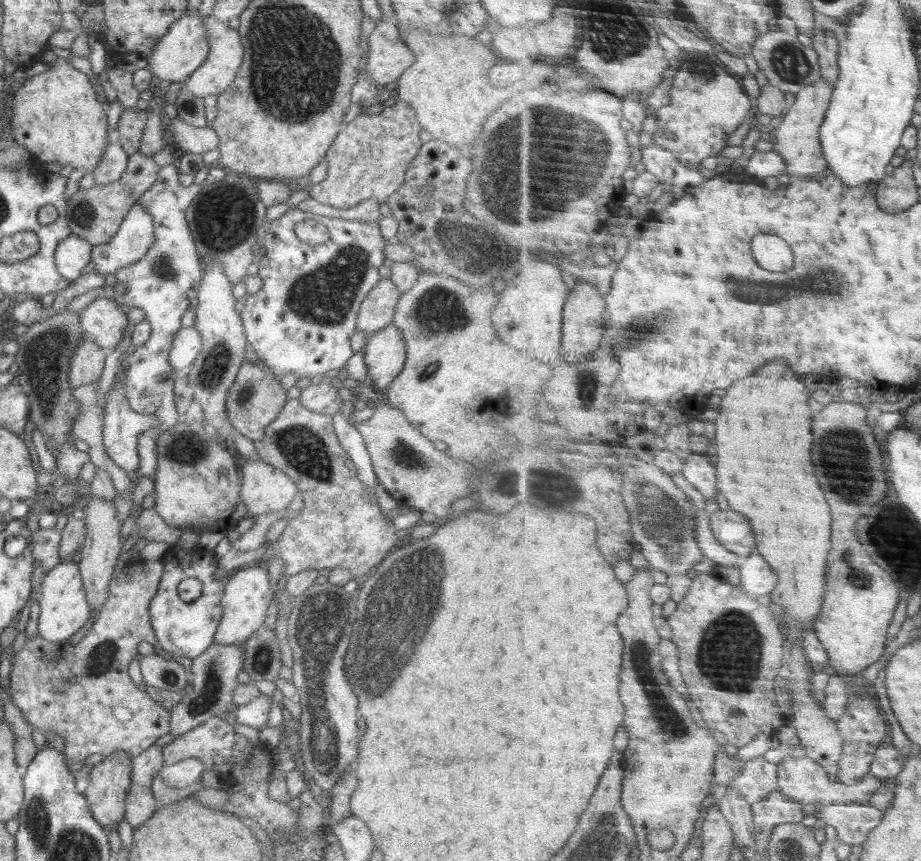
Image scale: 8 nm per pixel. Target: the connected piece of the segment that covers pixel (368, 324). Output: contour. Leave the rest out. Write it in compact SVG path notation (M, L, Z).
M389 279L380 280L368 292L359 308L357 330L362 334L372 335L390 326L401 294Z

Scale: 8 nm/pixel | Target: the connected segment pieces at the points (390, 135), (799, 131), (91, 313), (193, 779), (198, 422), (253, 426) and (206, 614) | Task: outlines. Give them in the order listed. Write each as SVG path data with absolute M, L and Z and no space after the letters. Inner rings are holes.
M399 99L391 107L380 106L370 109L366 114L358 115L351 122L344 123L324 158L328 162L328 175L324 180L309 187L309 196L334 208L352 208L368 199L377 200L379 204L386 202L388 196L396 192L406 180L406 172L421 150L421 131L415 110Z
M824 79L812 86L804 87L797 94L797 101L790 107L783 122L777 127L777 142L774 150L779 152L789 164L786 174L811 179L825 174L826 168L829 167L829 160L821 139L821 128L833 104L834 91L834 84Z
M111 293L96 298L92 304L88 304L79 314L85 336L103 349L116 347L120 341L128 337L131 323L128 321L127 314L121 311L121 307L114 302Z
M186 758L172 766L164 766L159 776L169 787L192 790L200 784L203 771L202 761L198 758Z
M200 417L196 419L194 422L185 422L184 418L181 420L180 423L175 424L171 429L167 431L161 431L160 433L156 433L157 435L157 443L156 443L156 454L158 457L157 460L157 467L155 472L155 477L153 481L155 482L155 507L154 510L166 521L166 524L178 527L180 529L192 528L192 530L200 530L204 532L205 530L233 530L236 526L237 522L243 518L246 518L249 515L245 504L242 502L241 499L241 484L243 480L238 477L238 457L236 456L235 452L231 449L228 449L220 440L213 439L206 431L206 424L204 422L204 418Z
M245 358L234 384L230 386L226 412L233 427L254 442L262 440L265 428L280 414L287 400L287 390L268 368L262 363L254 363Z
M172 545L161 558L161 561L163 573L156 594L150 601L150 622L159 645L166 652L174 656L185 656L193 659L200 656L214 643L214 635L223 615L221 596L230 572L227 571L226 575L223 575L219 580L214 579L212 574L220 566L215 560L214 552L201 548L200 545L192 549ZM186 578L198 578L202 582L202 594L191 602L184 602L178 595L178 584Z

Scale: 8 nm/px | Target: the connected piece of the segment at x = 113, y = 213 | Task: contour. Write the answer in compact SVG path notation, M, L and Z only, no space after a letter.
M140 152L129 155L127 163L128 168L116 182L96 184L88 190L78 189L67 200L66 218L71 232L87 240L93 247L108 244L133 204L156 182L158 170L161 169L152 157L144 156Z

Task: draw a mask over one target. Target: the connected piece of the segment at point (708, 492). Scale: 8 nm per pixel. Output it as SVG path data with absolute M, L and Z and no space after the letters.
M692 454L686 459L683 470L687 480L694 485L707 499L720 494L719 470L713 458L708 455Z

